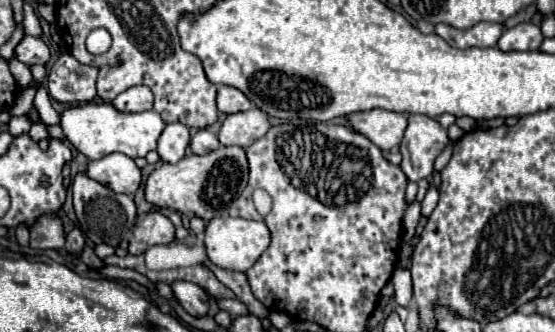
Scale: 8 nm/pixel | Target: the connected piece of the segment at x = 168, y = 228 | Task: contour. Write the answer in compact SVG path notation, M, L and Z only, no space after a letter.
M147 213L139 219L137 227L133 229L133 239L129 243L129 255L143 255L153 245L165 245L175 241L175 227L173 223L161 213Z

